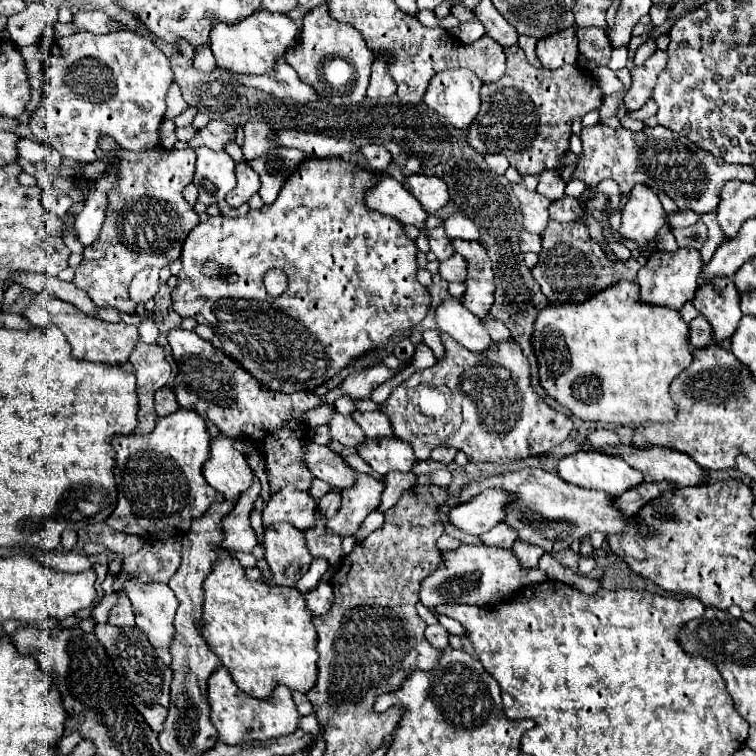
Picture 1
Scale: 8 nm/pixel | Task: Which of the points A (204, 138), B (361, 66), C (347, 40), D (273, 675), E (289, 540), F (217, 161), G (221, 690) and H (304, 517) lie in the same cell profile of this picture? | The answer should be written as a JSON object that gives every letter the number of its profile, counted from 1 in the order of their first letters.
{"A":1,"B":2,"C":2,"D":3,"E":4,"F":5,"G":6,"H":7}

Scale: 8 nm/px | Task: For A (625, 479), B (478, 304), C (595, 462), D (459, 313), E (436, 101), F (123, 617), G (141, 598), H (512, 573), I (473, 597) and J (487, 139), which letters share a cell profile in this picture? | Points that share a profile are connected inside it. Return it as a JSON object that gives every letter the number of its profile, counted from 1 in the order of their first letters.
{"A":1,"B":2,"C":1,"D":3,"E":4,"F":5,"G":6,"H":7,"I":7,"J":8}

